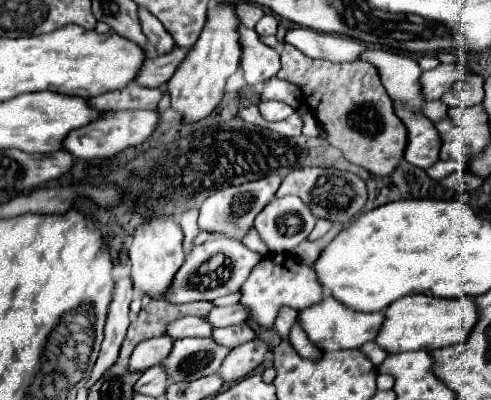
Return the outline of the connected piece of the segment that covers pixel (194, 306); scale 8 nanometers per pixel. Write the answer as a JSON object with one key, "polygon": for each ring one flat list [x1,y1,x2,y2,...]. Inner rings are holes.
{"polygon":[[150,300,142,306,136,322,130,324,126,340,120,348,120,362,126,362,134,346,148,338,158,338,164,334,168,322,184,316,206,316,212,310,210,302,190,302,190,304,172,304,166,300]]}

